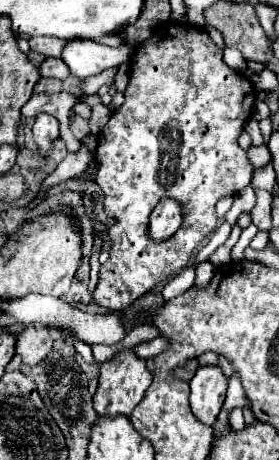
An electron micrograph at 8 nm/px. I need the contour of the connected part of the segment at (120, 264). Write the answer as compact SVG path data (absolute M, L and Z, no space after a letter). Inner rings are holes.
M165 21L145 43L135 47L125 103L111 115L109 123L99 133L101 143L97 147L95 183L103 191L105 213L115 219L109 227L113 247L107 263L99 269L99 283L93 293L101 307L109 311L125 311L135 299L185 269L193 249L217 227L215 203L225 195L237 195L251 183L253 165L249 163L247 153L237 145L237 137L241 135L245 121L251 117L255 97L257 93L251 81L223 63L221 49L201 27ZM163 197L173 197L181 203L183 223L169 239L153 241L147 235L147 223L153 207Z

